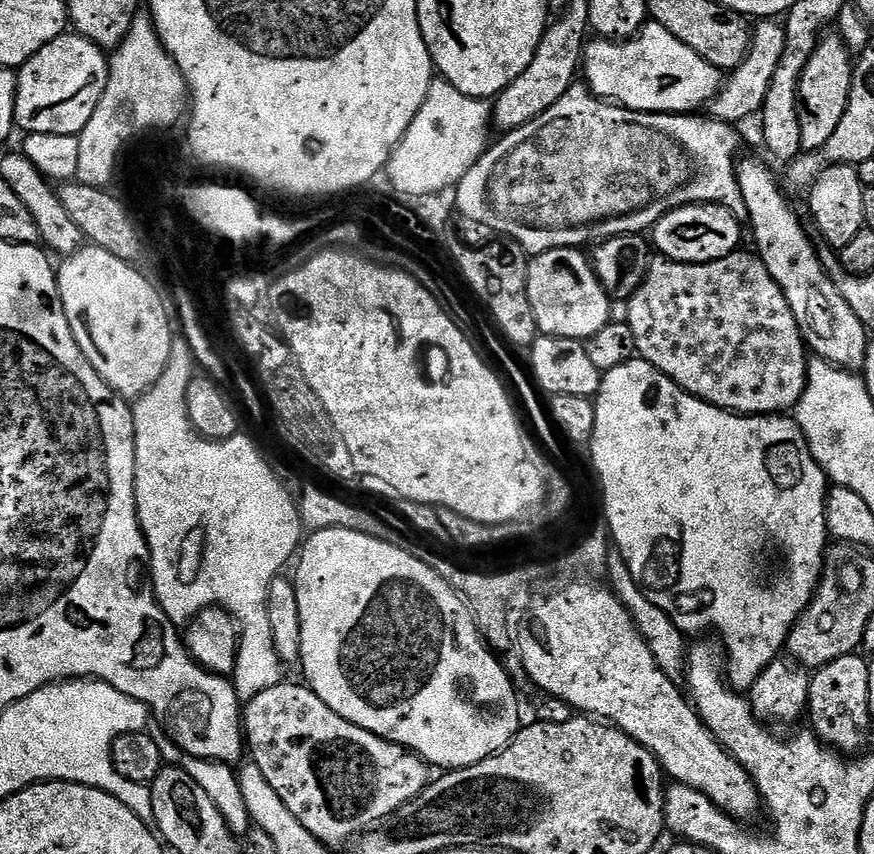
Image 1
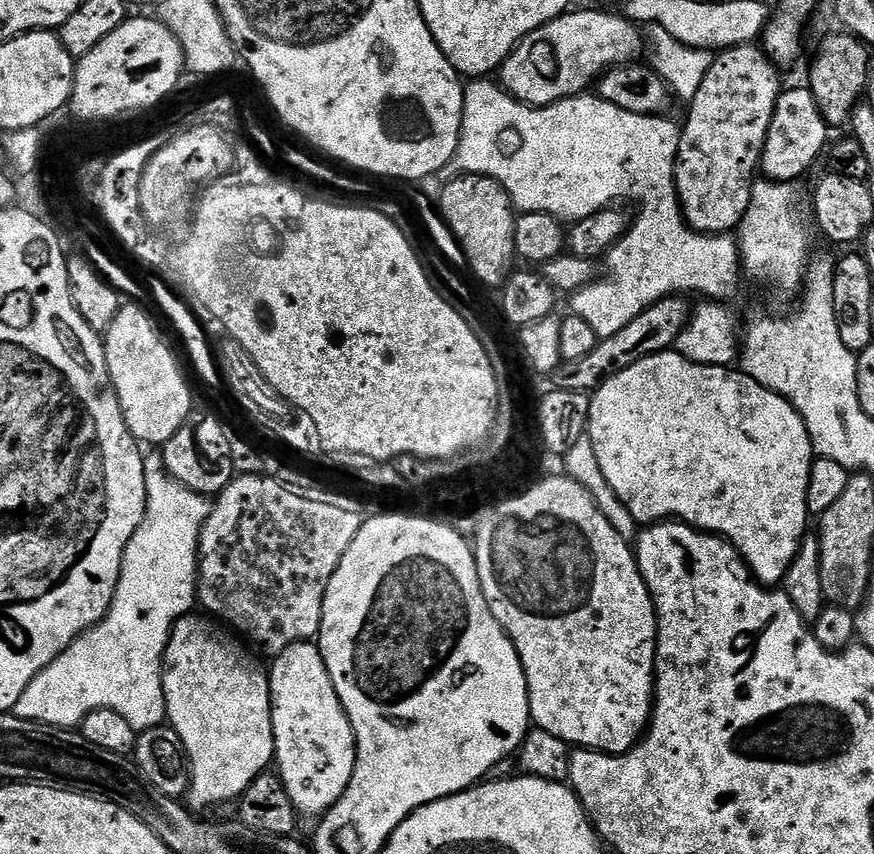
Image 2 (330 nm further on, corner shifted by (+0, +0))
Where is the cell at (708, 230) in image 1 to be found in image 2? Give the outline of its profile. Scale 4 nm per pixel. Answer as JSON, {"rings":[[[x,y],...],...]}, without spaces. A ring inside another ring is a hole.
{"rings":[[[743,44],[721,51],[706,70],[698,94],[687,105],[688,121],[682,124],[680,145],[676,151],[676,199],[684,214],[684,223],[696,232],[728,234],[739,229],[752,201],[752,186],[758,176],[770,118],[782,91],[781,73],[772,59],[756,44]]]}

